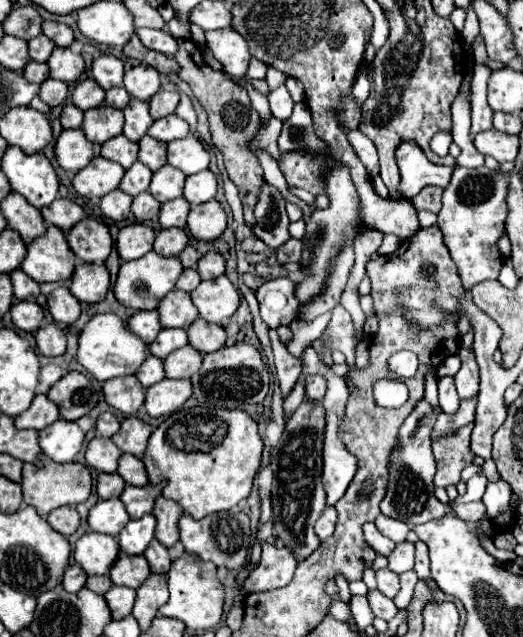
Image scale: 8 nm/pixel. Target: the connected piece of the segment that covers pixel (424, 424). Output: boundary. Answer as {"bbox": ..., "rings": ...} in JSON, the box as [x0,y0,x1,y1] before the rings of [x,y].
{"bbox":[380,399,454,525],"rings":[[[422,399],[416,409],[406,417],[406,421],[400,427],[400,445],[392,451],[392,469],[390,469],[390,483],[384,501],[380,503],[380,511],[386,517],[398,519],[406,525],[420,525],[428,523],[432,519],[440,519],[444,515],[454,515],[450,505],[442,505],[434,497],[434,473],[436,473],[436,463],[432,457],[430,449],[430,433],[434,427],[434,421],[438,417],[438,411],[432,411],[432,407]]]}

